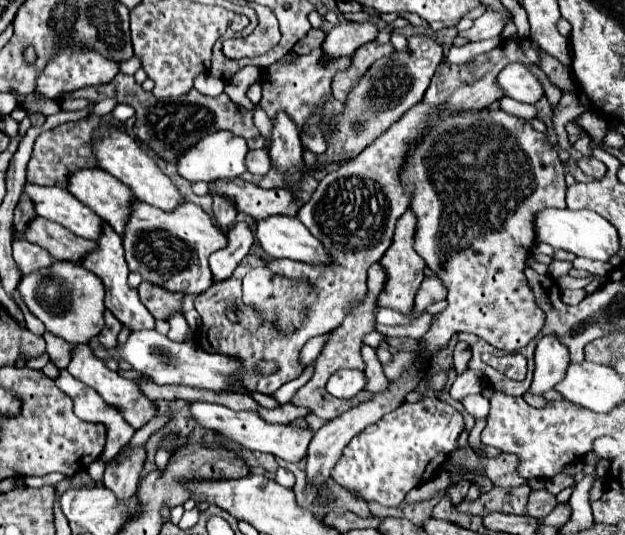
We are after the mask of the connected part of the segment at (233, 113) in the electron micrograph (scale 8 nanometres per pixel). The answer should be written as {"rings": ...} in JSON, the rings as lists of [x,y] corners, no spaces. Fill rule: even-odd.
{"rings":[[[117,74],[115,80],[111,80],[111,84],[103,84],[99,88],[81,88],[65,98],[85,98],[89,102],[95,100],[105,100],[105,98],[117,98],[123,104],[129,104],[137,110],[137,122],[135,122],[135,134],[145,142],[145,146],[153,148],[159,156],[163,156],[167,162],[175,164],[177,156],[181,152],[187,150],[187,146],[195,144],[197,140],[201,140],[205,134],[209,132],[219,132],[219,130],[229,130],[235,136],[243,136],[247,142],[249,150],[255,148],[267,148],[267,140],[259,134],[257,126],[253,124],[251,118],[251,110],[245,110],[241,106],[237,106],[235,102],[229,100],[227,94],[219,94],[217,98],[209,98],[199,94],[195,88],[177,98],[177,100],[157,100],[151,92],[145,92],[141,88],[141,84],[135,82],[133,76],[127,74]],[[249,114],[249,116],[245,116]]]}

